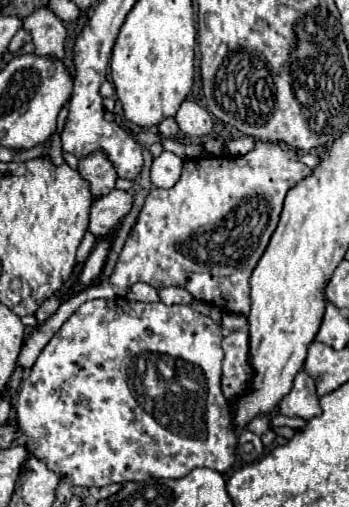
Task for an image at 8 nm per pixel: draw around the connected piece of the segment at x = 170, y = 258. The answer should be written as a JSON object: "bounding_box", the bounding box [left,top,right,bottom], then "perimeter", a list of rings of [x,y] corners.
{"bounding_box":[16,141,312,369],"perimeter":[[[256,141],[254,149],[242,157],[198,157],[186,159],[180,181],[170,189],[154,187],[144,207],[138,213],[138,219],[124,243],[124,249],[118,257],[118,263],[108,279],[96,279],[92,285],[82,289],[80,293],[66,299],[54,315],[50,315],[44,323],[36,325],[34,331],[24,339],[22,351],[18,355],[16,365],[20,369],[28,369],[38,359],[44,345],[52,339],[52,335],[62,327],[62,323],[86,301],[90,299],[114,299],[124,297],[132,283],[144,281],[156,289],[162,287],[184,287],[196,299],[206,301],[224,313],[248,313],[250,311],[250,275],[266,251],[266,245],[276,229],[276,223],[282,213],[282,203],[286,193],[302,179],[312,175],[312,169],[300,161],[300,155],[292,149],[282,149],[278,143]]]}

